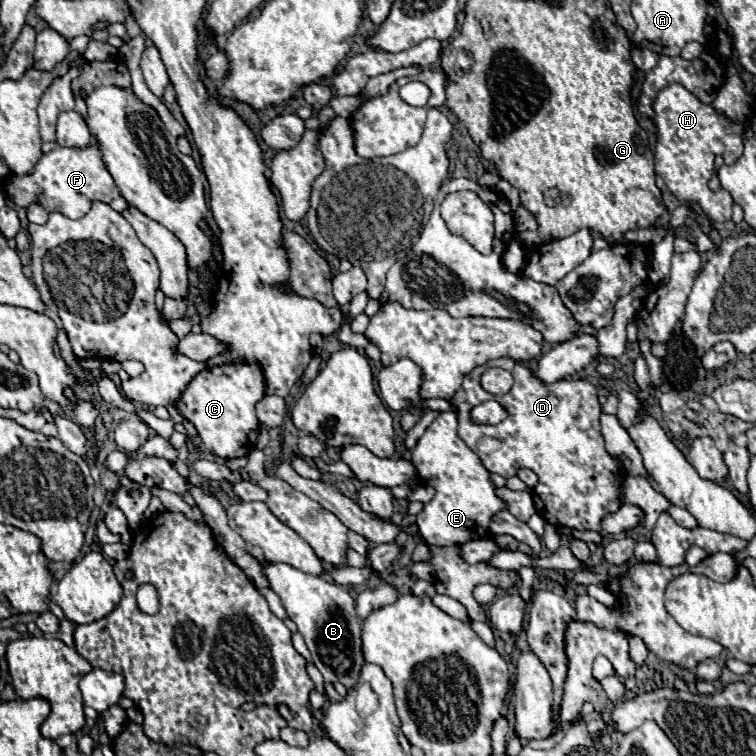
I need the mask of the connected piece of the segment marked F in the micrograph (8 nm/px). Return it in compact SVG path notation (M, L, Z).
M90 144L84 150L58 146L56 150L44 154L36 162L32 172L24 176L10 174L4 180L4 190L8 200L18 208L28 208L30 204L38 202L44 206L46 212L60 212L68 218L82 218L88 212L88 204L92 204L94 200L110 204L114 198L120 196L112 176L108 174L102 162L102 156L96 144Z

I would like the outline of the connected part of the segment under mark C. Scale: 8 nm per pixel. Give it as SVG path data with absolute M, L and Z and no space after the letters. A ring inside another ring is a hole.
M228 362L214 368L204 368L188 388L182 392L176 402L178 412L190 420L204 446L218 458L230 460L238 456L246 456L254 450L256 438L260 432L260 422L256 416L256 404L266 396L266 380L264 372L258 364L240 364Z

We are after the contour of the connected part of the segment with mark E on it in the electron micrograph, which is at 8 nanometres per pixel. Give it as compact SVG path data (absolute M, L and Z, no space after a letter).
M440 412L436 420L426 428L424 436L412 450L412 462L418 470L422 482L436 488L436 496L424 504L422 512L416 516L420 536L436 546L464 544L472 538L482 538L488 530L492 514L504 510L504 502L494 494L494 484L488 480L488 472L480 458L458 438L456 434L456 414Z

